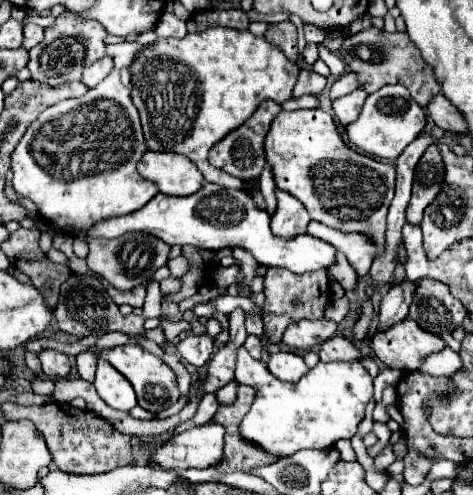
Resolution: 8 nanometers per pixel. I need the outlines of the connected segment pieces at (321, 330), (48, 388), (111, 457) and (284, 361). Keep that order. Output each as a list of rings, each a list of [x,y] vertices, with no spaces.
[[[299,320],[287,326],[283,334],[283,344],[301,350],[313,350],[321,346],[325,340],[333,338],[337,332],[337,324],[333,320]]]
[[[35,376],[31,380],[31,386],[33,386],[35,394],[43,394],[43,396],[51,396],[53,394],[53,380],[49,380],[49,378]]]
[[[5,402],[1,406],[7,420],[31,420],[37,430],[43,434],[47,448],[53,456],[53,462],[59,466],[59,470],[67,470],[69,474],[99,474],[99,472],[111,472],[119,466],[133,464],[133,452],[131,452],[131,438],[129,434],[117,432],[107,420],[101,416],[73,408],[71,404],[61,402],[49,402],[43,406],[19,406],[15,402]]]
[[[293,352],[271,354],[267,368],[271,370],[271,374],[275,374],[275,378],[285,380],[285,382],[295,382],[309,370],[307,364],[303,362],[303,358],[299,354],[293,354]]]

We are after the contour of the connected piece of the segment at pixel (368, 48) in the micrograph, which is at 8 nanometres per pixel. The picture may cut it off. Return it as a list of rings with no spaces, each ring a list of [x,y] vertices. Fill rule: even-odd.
[[[371,26],[367,30],[357,32],[355,36],[349,36],[343,42],[339,56],[355,74],[359,74],[361,88],[369,94],[377,92],[381,86],[387,84],[403,84],[411,90],[411,96],[419,102],[419,106],[427,106],[433,100],[433,96],[441,94],[441,84],[437,82],[431,66],[427,66],[419,48],[409,40],[405,32],[389,34]]]

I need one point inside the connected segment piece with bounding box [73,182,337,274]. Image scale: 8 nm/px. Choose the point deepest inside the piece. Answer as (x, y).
(214, 217)

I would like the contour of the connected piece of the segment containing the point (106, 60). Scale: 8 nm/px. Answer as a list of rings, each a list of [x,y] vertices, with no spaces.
[[[103,56],[103,58],[97,60],[95,64],[91,64],[87,70],[83,70],[81,82],[83,82],[87,88],[93,88],[93,86],[97,86],[111,70],[113,70],[113,60],[111,60],[109,56]]]

